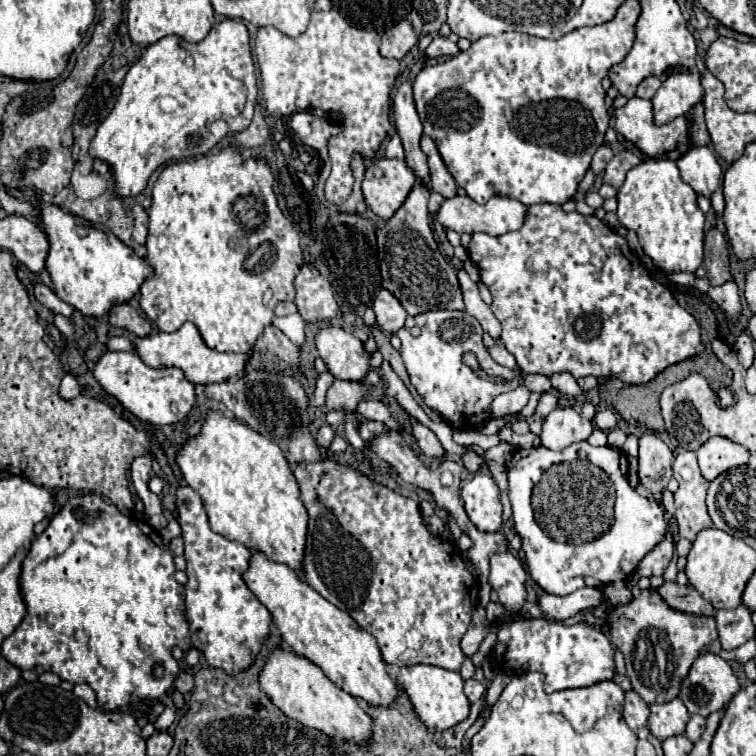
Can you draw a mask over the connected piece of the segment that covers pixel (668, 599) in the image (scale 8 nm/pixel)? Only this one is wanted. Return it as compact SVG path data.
M664 582L656 590L664 598L664 602L676 612L694 614L694 616L714 616L716 614L714 606L710 602L706 602L702 598L702 594L690 584L680 586L678 582Z

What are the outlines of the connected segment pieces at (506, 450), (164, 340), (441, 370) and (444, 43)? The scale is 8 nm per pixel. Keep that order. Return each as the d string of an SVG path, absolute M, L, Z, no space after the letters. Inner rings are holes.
M500 442L498 446L494 446L494 448L490 448L490 450L486 452L486 458L494 460L494 462L498 462L498 464L506 464L506 462L512 458L512 452L514 452L514 448L512 448L510 444Z
M184 322L182 328L172 334L160 332L154 336L138 338L136 352L142 358L142 362L148 364L150 368L166 368L166 366L180 368L192 384L214 384L214 382L230 380L238 376L250 364L250 354L222 354L222 352L208 348L198 328L192 322Z
M434 310L418 316L408 316L404 328L398 330L398 338L402 340L402 358L414 388L422 396L424 404L440 412L442 418L454 430L468 430L468 428L482 426L480 422L488 418L490 402L498 394L514 390L522 384L510 368L504 368L492 360L490 352L482 342L482 334L484 332L478 320L458 310ZM412 326L420 328L418 338L410 334ZM466 352L472 352L476 356L476 360L480 362L480 370L484 370L488 378L502 378L502 382L486 380L478 376L470 366L464 364L462 356Z
M434 36L434 40L430 42L430 46L426 50L426 56L440 58L440 56L456 56L458 52L460 52L460 48L456 42L452 42L450 38L444 38L444 36Z

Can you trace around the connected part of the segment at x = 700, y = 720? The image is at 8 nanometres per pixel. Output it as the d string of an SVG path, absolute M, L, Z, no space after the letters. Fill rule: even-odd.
M692 714L688 724L686 724L686 736L696 742L700 738L700 734L704 732L704 724L706 724L706 718L700 716L700 714Z

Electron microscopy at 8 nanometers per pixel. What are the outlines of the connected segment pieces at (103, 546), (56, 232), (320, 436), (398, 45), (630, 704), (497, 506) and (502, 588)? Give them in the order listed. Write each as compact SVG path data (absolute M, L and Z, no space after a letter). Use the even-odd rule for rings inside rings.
M76 496L70 498L66 502L66 506L60 508L60 512L50 520L48 528L32 542L32 548L28 552L28 556L22 562L22 574L20 574L20 592L22 592L22 600L26 604L26 616L22 618L22 622L18 624L16 632L12 632L4 644L2 644L2 656L14 664L20 670L36 670L38 674L42 672L54 672L58 674L62 680L68 680L72 684L78 682L86 682L98 696L98 706L102 710L118 710L124 708L128 704L136 704L142 700L154 700L160 698L176 680L180 666L178 662L172 658L170 650L174 646L188 650L190 648L190 634L188 634L188 620L184 616L184 586L176 582L174 578L174 562L172 562L172 552L160 542L156 532L142 532L138 522L132 516L124 516L112 502L104 500L102 496ZM160 666L164 668L164 676L156 678L154 676L154 668Z
M40 204L40 218L50 240L46 270L54 282L54 292L84 316L104 316L114 306L130 302L142 282L152 274L150 264L138 258L134 250L122 244L112 232L88 226L80 222L78 216L54 204Z
M328 424L320 426L320 430L316 432L316 442L318 442L320 446L324 446L324 448L328 448L328 444L332 442L332 438L334 438L334 430L332 430L332 426L328 426Z
M402 20L384 32L380 54L386 58L402 60L410 52L410 48L416 44L418 44L418 36L416 36L412 24Z
M626 692L626 702L624 702L624 720L632 730L640 730L648 726L648 704L636 694L636 692Z
M486 470L476 472L462 486L462 502L470 522L480 532L498 532L502 528L500 488Z
M512 552L490 554L490 586L498 592L500 604L510 612L518 614L526 602L526 572L520 560Z

